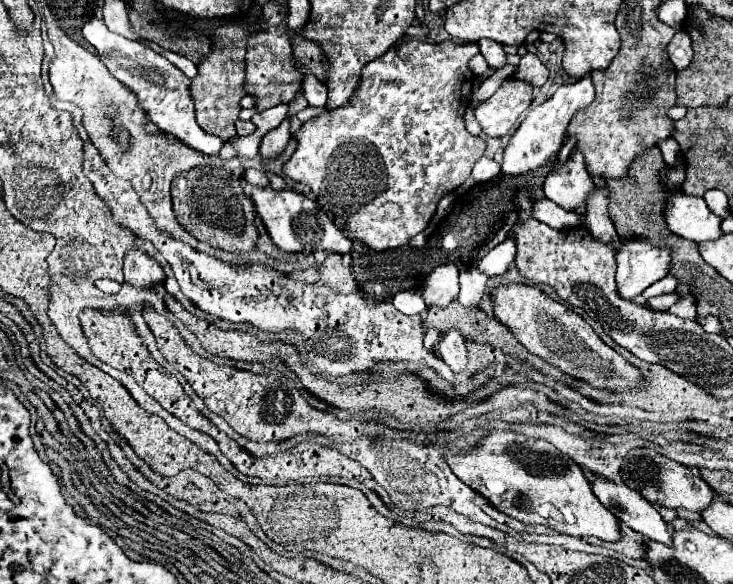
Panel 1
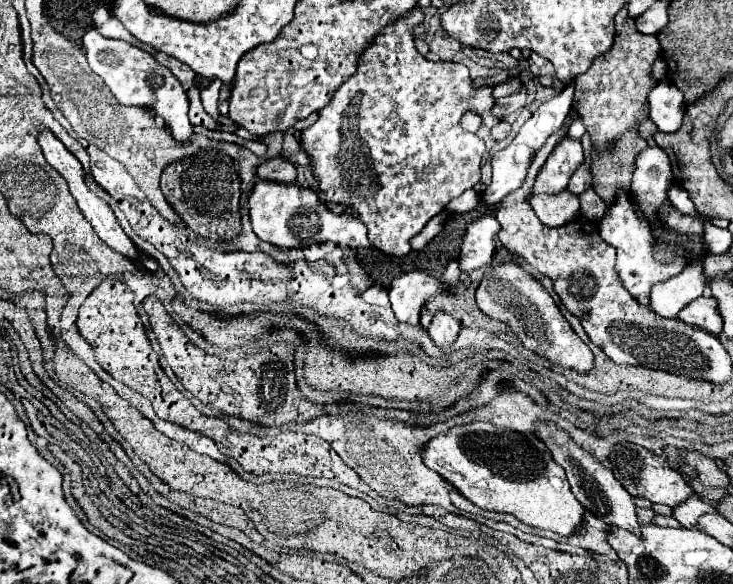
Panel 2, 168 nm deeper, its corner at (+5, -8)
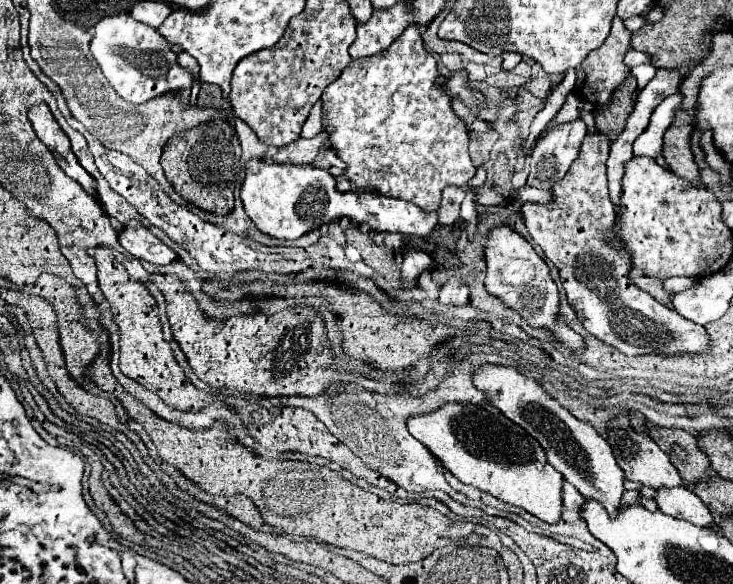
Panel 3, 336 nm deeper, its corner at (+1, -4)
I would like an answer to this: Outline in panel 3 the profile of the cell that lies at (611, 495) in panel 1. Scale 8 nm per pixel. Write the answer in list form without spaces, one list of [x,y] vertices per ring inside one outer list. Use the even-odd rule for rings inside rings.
[[[482,365],[472,375],[472,383],[486,395],[490,405],[494,405],[510,421],[520,425],[542,445],[546,459],[556,467],[556,471],[562,473],[568,483],[572,483],[584,497],[600,501],[612,515],[618,513],[624,493],[624,473],[614,459],[612,447],[598,435],[598,431],[590,423],[576,419],[566,407],[562,407],[552,395],[548,395],[536,379],[518,373],[514,367]]]

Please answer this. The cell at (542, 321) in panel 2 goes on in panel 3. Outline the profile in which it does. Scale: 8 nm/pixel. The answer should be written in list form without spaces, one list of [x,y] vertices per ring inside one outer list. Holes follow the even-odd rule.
[[[500,225],[494,227],[486,235],[484,243],[484,255],[488,263],[488,273],[486,273],[486,289],[490,295],[498,297],[502,303],[508,307],[516,309],[532,327],[546,327],[554,333],[554,337],[562,343],[566,343],[572,351],[582,349],[582,339],[578,339],[578,333],[570,331],[562,319],[558,319],[558,287],[550,277],[550,269],[542,257],[534,251],[534,247],[512,227]]]

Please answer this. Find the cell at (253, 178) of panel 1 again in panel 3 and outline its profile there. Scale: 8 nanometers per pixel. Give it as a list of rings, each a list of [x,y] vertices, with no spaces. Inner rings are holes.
[[[322,131],[320,135],[312,137],[312,139],[298,139],[286,147],[280,147],[278,153],[272,157],[272,161],[276,163],[300,163],[300,165],[306,165],[306,163],[312,163],[316,159],[316,155],[324,149],[328,141],[328,133]]]

